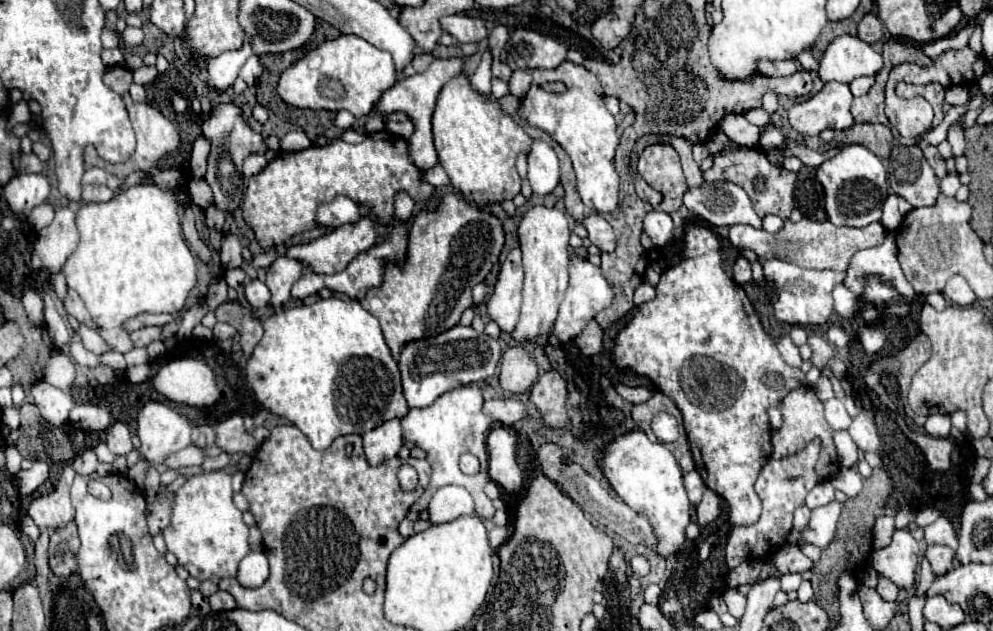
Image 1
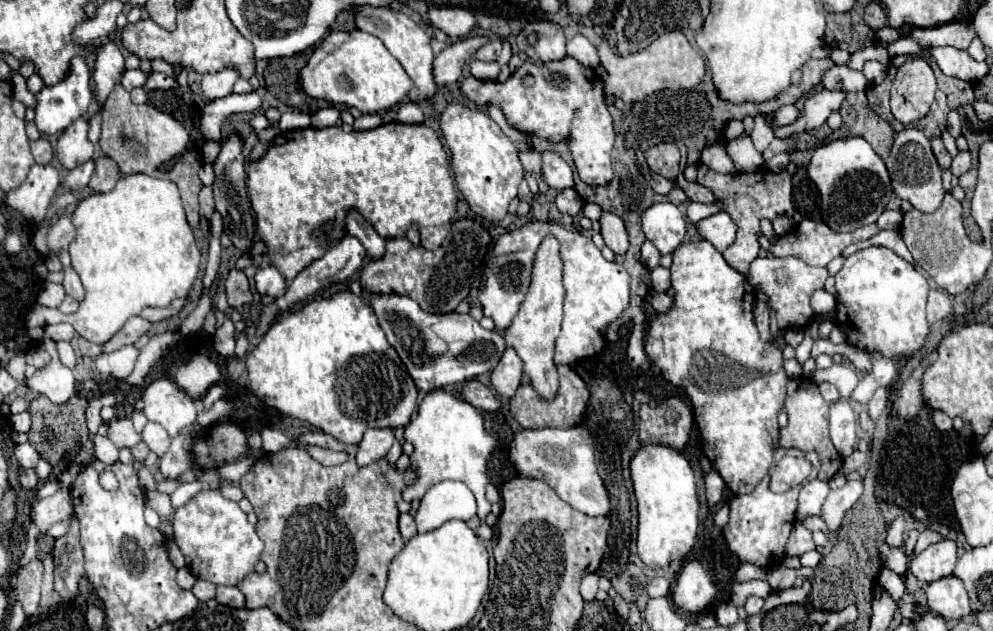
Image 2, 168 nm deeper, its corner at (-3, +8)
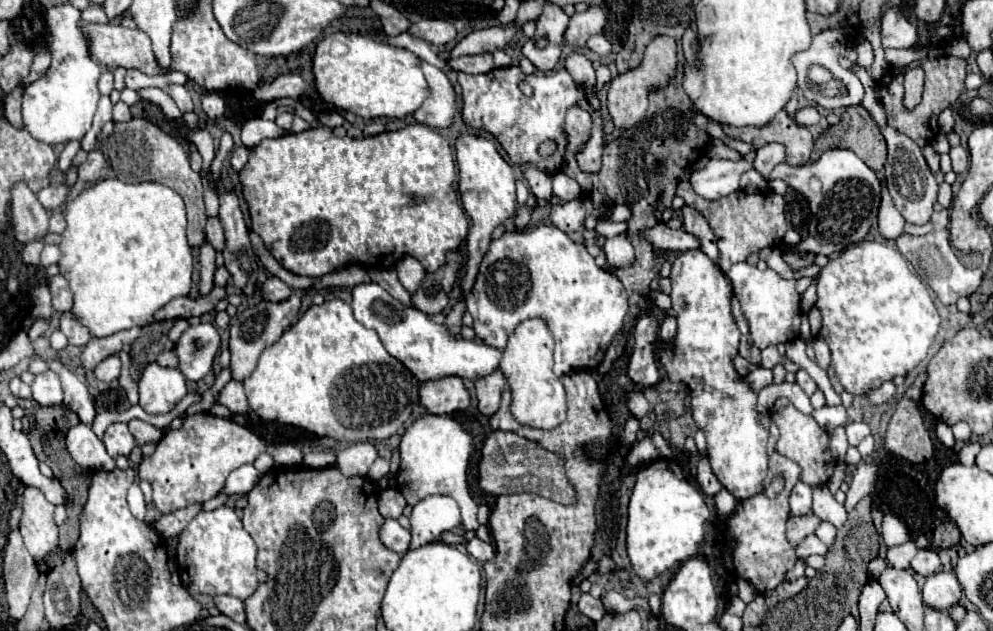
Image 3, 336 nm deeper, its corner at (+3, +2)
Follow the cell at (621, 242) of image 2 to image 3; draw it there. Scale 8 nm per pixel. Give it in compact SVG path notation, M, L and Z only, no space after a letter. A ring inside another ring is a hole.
M626 234L608 238L604 244L604 254L614 268L626 268L626 266L634 264L634 248L632 248L630 240L626 240Z

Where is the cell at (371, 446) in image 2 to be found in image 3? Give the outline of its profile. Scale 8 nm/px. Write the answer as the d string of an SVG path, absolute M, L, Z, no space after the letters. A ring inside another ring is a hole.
M370 442L362 444L350 444L348 448L340 450L336 454L336 468L344 476L366 476L370 464L378 458L376 448Z

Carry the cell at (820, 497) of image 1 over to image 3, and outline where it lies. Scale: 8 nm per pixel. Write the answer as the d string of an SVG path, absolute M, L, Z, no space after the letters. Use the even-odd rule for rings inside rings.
M798 482L790 494L790 510L792 514L808 514L812 508L812 488L804 482Z

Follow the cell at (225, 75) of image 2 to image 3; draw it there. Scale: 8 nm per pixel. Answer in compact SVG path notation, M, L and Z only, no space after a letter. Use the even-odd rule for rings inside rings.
M206 94L206 96L202 96L202 110L208 116L208 120L212 120L212 122L224 118L224 110L226 110L224 98L220 94Z

